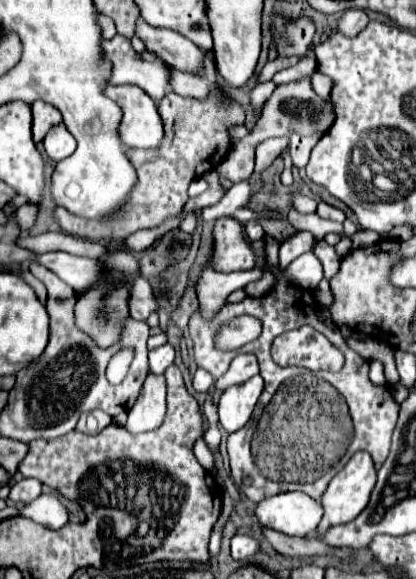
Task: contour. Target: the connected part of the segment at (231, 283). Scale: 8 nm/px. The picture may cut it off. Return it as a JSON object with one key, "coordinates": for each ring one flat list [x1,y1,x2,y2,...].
{"coordinates":[[205,268,195,284,197,296,199,296,199,306,205,314,205,318,211,318,223,304,225,298,233,292,243,288,245,284,259,280,261,276,261,268,253,268,253,270,245,270,245,272,233,272,233,274,219,274,215,270]]}

